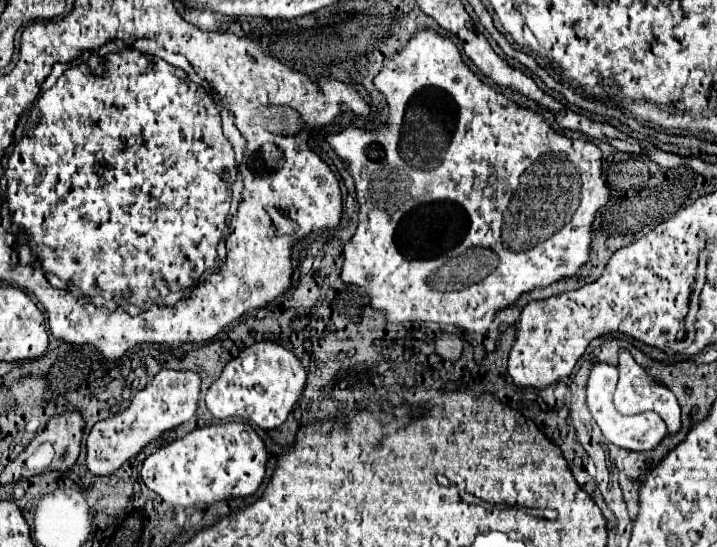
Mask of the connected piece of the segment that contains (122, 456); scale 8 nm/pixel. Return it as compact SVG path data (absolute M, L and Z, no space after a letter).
M161 369L155 379L139 391L131 405L109 419L97 421L87 437L87 467L95 475L109 475L119 469L129 457L137 455L147 443L155 441L161 433L179 427L181 423L189 421L199 403L201 391L201 377L195 371L175 371L175 369Z

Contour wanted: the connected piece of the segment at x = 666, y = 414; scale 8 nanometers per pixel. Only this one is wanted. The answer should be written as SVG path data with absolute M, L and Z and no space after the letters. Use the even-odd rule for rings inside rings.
M621 351L619 353L619 385L615 389L615 397L613 397L613 403L617 407L619 413L623 415L631 415L631 413L637 413L637 411L655 411L663 417L663 421L667 423L667 429L669 429L669 435L677 433L681 429L681 411L679 411L679 405L677 405L677 399L675 395L653 381L653 377L641 368L629 353Z

